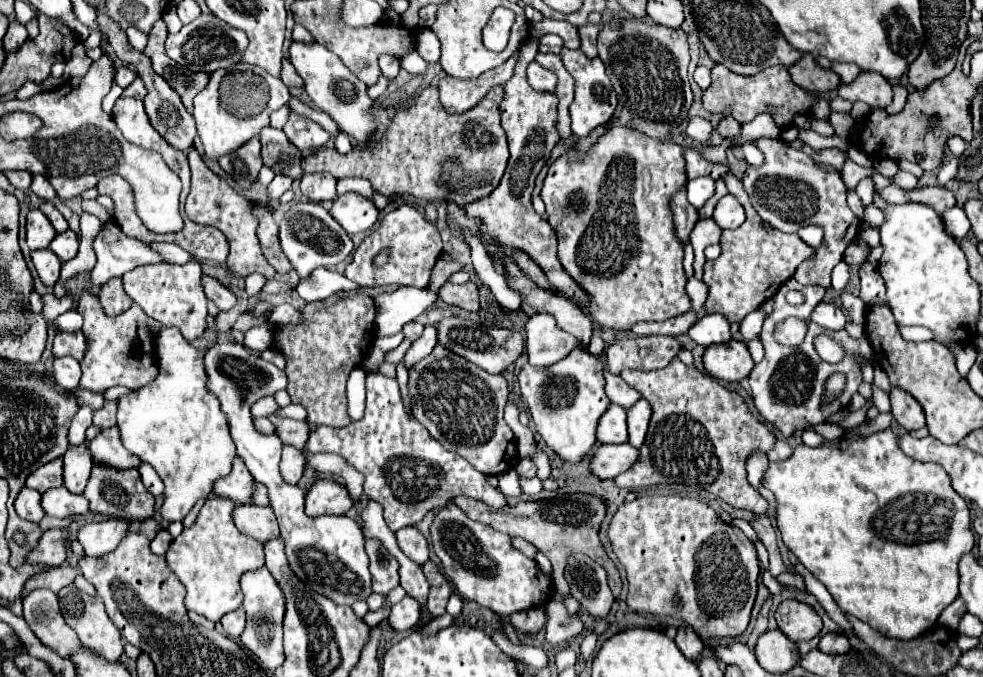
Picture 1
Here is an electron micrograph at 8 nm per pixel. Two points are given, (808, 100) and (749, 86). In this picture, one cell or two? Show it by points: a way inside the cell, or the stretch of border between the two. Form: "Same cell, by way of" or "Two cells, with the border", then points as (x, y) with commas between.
Same cell, by way of (779, 98)

